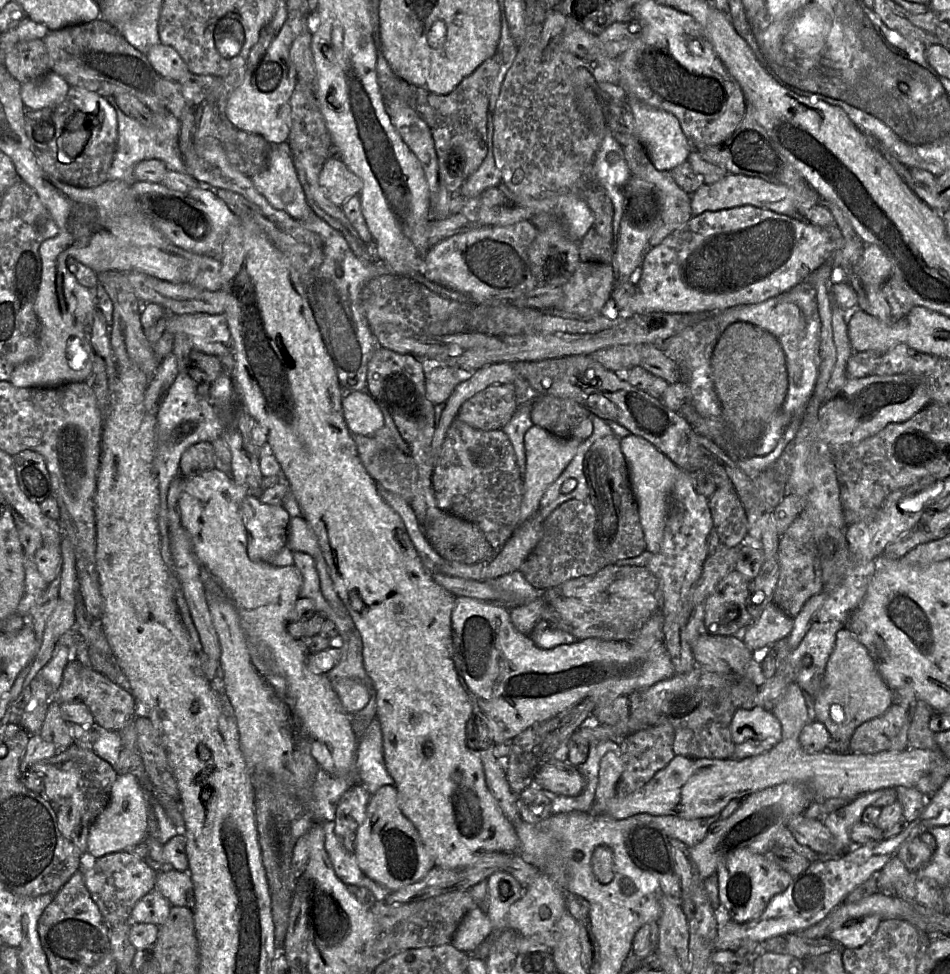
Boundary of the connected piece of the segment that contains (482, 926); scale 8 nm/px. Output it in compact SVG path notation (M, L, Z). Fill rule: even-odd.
M473 907L462 919L450 944L461 952L473 953L495 932L485 912L480 907Z

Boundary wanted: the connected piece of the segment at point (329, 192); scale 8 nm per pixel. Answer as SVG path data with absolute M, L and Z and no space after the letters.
M338 155L330 156L324 162L319 185L325 197L338 207L348 199L360 196L362 180L354 174Z

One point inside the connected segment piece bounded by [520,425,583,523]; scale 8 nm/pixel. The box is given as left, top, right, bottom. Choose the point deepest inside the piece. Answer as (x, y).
(547, 456)

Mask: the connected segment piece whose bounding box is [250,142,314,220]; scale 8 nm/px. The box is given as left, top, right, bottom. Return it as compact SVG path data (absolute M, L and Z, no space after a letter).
M286 142L271 145L266 168L250 179L274 208L286 212L296 220L314 215L306 201Z

